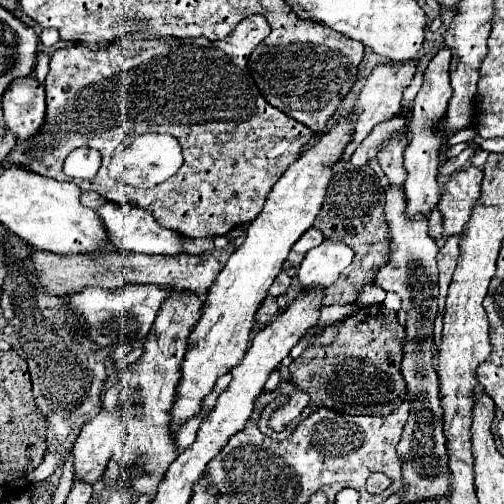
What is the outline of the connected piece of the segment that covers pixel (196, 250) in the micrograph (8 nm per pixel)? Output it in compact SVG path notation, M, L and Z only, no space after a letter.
M203 238L203 240L183 240L183 252L185 254L207 254L213 250L213 238Z

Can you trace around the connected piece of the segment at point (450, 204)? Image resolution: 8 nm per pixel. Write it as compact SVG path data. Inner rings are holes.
M467 166L449 176L445 182L445 192L439 198L437 208L443 214L443 238L447 240L453 234L463 234L469 214L481 192L483 172L475 166Z

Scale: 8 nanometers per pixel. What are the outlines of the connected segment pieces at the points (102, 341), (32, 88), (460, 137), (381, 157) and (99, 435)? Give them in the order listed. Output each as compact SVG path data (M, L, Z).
M123 284L121 288L107 290L107 288L83 288L81 292L65 294L65 302L69 304L71 312L85 320L89 338L99 346L117 346L123 342L137 344L143 342L155 322L155 314L163 300L171 292L159 288L155 284Z
M35 76L15 80L1 100L5 122L19 138L31 138L45 118L45 88Z
M464 128L457 132L454 136L450 137L447 141L447 144L453 146L460 142L472 141L476 136L476 131L473 128Z
M407 126L403 130L403 134L399 138L391 138L391 140L385 140L377 152L377 160L379 160L379 166L383 168L383 172L387 174L389 182L395 184L395 186L401 186L403 180L407 178L407 172L405 172L405 166L403 166L403 150L407 146Z
M101 410L91 422L87 422L73 446L73 480L85 480L87 484L101 480L123 430L123 410Z

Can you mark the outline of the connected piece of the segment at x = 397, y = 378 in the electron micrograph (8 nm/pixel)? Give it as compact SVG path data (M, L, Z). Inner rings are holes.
M383 304L359 308L349 318L339 322L339 336L327 344L313 344L303 350L299 360L289 364L291 382L309 394L309 406L295 420L303 420L317 408L331 408L343 414L375 414L387 416L407 396L399 364L403 358L405 328L397 322L397 314Z

